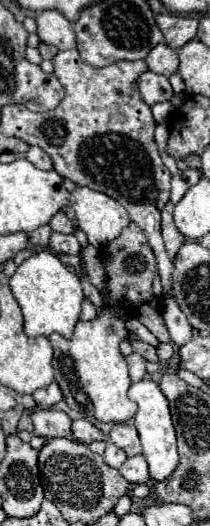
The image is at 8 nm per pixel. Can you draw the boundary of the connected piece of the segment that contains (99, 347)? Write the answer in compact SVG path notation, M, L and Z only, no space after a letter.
M107 306L105 312L91 322L79 322L75 326L73 338L69 340L59 334L49 336L55 350L55 380L61 386L63 398L71 410L77 410L99 422L113 424L129 422L135 416L137 404L127 396L127 390L131 386L127 362L119 352L119 344L121 340L125 340L125 336L125 310L113 306Z

